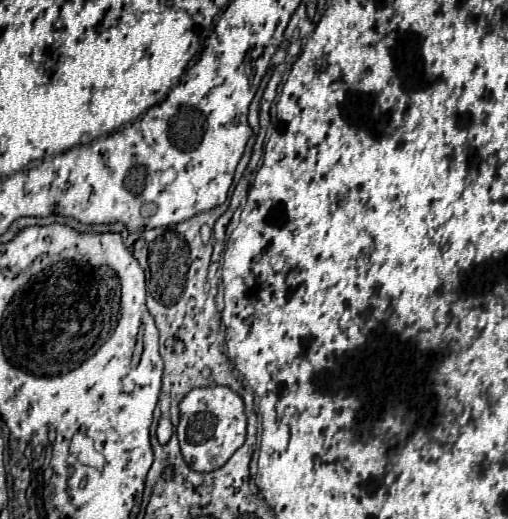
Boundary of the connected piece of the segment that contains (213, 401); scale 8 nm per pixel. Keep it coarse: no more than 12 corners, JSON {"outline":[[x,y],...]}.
{"outline":[[191,390],[177,436],[195,472],[221,468],[245,442],[243,400]]}

